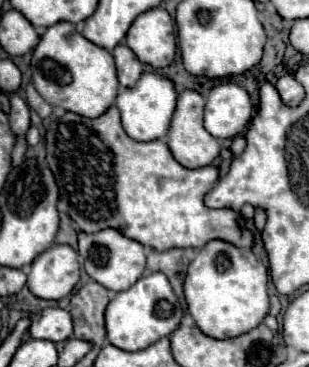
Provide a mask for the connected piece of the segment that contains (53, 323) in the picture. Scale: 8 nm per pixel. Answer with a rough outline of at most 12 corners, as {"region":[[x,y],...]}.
{"region":[[44,309],[32,317],[30,335],[54,343],[74,335],[66,309]]}

